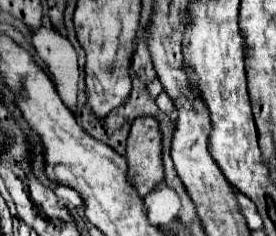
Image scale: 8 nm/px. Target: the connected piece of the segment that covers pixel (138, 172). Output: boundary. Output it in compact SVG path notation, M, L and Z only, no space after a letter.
M137 118L127 138L127 164L129 182L137 194L145 198L163 180L161 162L161 136L155 118Z

